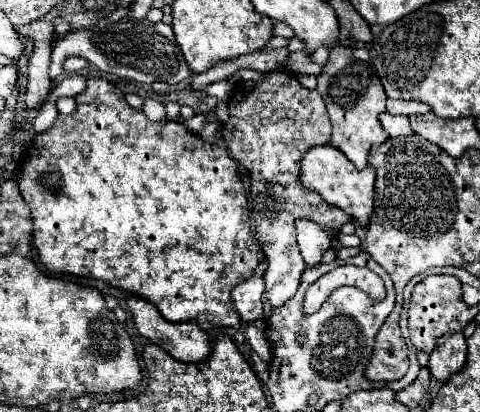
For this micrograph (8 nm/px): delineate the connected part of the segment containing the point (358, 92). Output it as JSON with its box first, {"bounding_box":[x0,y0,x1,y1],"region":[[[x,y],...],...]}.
{"bounding_box":[317,46,387,168],"region":[[[335,46],[333,52],[329,54],[327,64],[323,66],[323,72],[317,76],[317,92],[325,100],[331,124],[333,124],[333,134],[331,134],[331,144],[339,150],[357,166],[365,168],[367,166],[367,156],[369,150],[375,144],[381,144],[387,140],[387,132],[383,130],[379,122],[379,114],[385,112],[385,102],[387,94],[383,90],[381,78],[377,76],[377,70],[369,62],[359,62],[353,56],[353,50],[347,46]]]}

